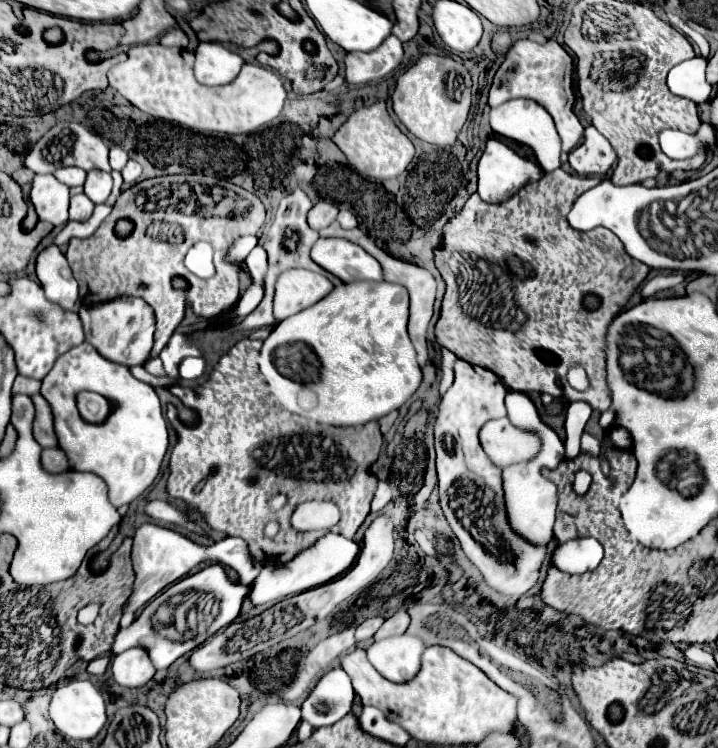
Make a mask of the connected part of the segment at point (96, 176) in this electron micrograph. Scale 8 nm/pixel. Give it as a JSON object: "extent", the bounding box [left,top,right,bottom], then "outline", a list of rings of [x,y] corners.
{"extent":[84,169,112,203],"outline":[[[92,169],[88,171],[86,183],[84,183],[84,193],[90,197],[92,203],[104,203],[112,191],[112,177],[106,171]]]}

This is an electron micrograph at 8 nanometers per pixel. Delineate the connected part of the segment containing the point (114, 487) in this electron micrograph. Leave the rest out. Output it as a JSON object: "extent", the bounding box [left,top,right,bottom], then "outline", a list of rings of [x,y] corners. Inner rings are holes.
{"extent":[40,343,168,507],"outline":[[[80,343],[56,359],[56,365],[42,379],[40,395],[50,403],[50,409],[54,415],[54,431],[58,437],[58,447],[66,453],[70,469],[72,471],[88,471],[88,473],[102,477],[108,485],[108,499],[114,507],[132,503],[138,495],[142,495],[154,483],[154,479],[160,473],[160,465],[166,455],[166,449],[168,449],[168,429],[166,429],[166,421],[162,417],[162,407],[158,401],[158,395],[154,393],[154,389],[150,385],[132,377],[128,367],[108,361],[100,353],[96,353],[96,349],[92,349],[92,345]],[[80,391],[94,391],[108,399],[110,415],[106,417],[104,423],[92,425],[80,417],[80,413],[76,409],[76,395]]]}

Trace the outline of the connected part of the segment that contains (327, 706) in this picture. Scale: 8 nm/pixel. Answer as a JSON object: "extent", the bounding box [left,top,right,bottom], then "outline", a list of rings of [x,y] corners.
{"extent":[300,667,354,729],"outline":[[[336,667],[320,677],[312,693],[300,705],[302,719],[314,729],[332,725],[350,713],[354,689],[344,669]]]}

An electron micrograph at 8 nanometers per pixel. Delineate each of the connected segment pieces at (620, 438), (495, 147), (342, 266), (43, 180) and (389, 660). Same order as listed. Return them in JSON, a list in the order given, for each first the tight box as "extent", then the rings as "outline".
[{"extent":[610,427,632,449],"outline":[[[614,427],[610,433],[612,433],[612,445],[616,445],[618,449],[632,449],[628,431],[624,431],[622,427]]]},{"extent":[478,139,542,203],"outline":[[[488,139],[486,149],[478,161],[478,195],[488,203],[502,203],[512,195],[516,195],[526,183],[538,181],[540,177],[542,177],[542,169],[536,163],[520,157],[502,141]]]},{"extent":[312,239,382,281],"outline":[[[318,239],[312,247],[312,259],[340,281],[380,281],[382,267],[360,245],[346,239]]]},{"extent":[30,173,68,227],"outline":[[[35,173],[30,201],[42,221],[56,227],[68,223],[68,187],[60,183],[54,173]]]},{"extent":[368,635,426,683],"outline":[[[398,635],[374,641],[368,649],[368,661],[382,673],[382,677],[404,683],[420,671],[420,657],[426,647],[418,637]]]}]

